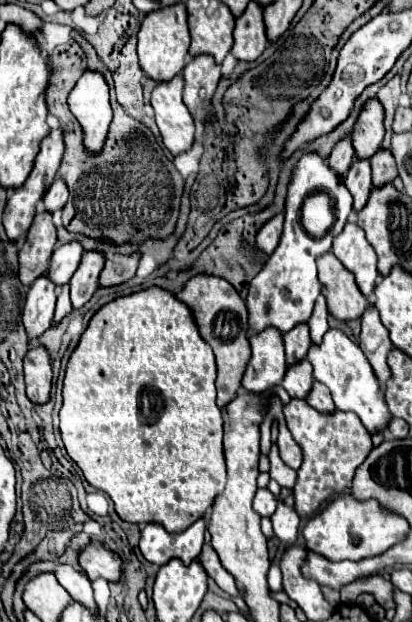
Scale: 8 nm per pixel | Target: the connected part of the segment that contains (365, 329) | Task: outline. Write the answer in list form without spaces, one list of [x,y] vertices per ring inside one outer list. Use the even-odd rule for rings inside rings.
[[[371,305],[363,317],[361,317],[361,335],[359,335],[359,345],[363,349],[363,353],[367,355],[381,387],[385,387],[387,379],[391,377],[391,371],[387,367],[387,355],[391,351],[391,339],[389,339],[389,331],[383,327],[381,319],[379,319],[379,311],[375,309],[375,305]]]

